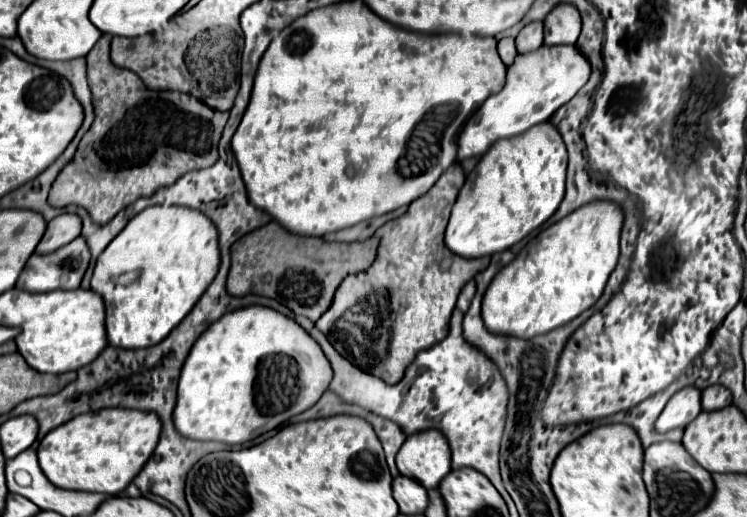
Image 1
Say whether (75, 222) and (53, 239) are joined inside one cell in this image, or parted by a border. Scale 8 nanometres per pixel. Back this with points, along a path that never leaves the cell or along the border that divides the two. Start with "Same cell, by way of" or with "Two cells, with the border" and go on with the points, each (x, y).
Same cell, by way of (61, 227)

